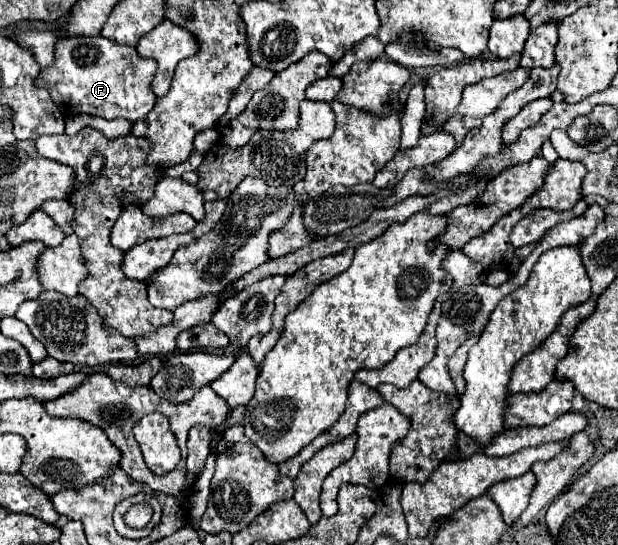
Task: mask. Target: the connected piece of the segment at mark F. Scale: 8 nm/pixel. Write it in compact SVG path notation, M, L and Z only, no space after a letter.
M101 35L97 37L63 37L55 43L55 61L45 67L35 85L51 93L53 103L65 115L89 113L105 119L145 119L155 105L151 91L151 79L155 75L157 61L143 59L135 47L123 47Z

